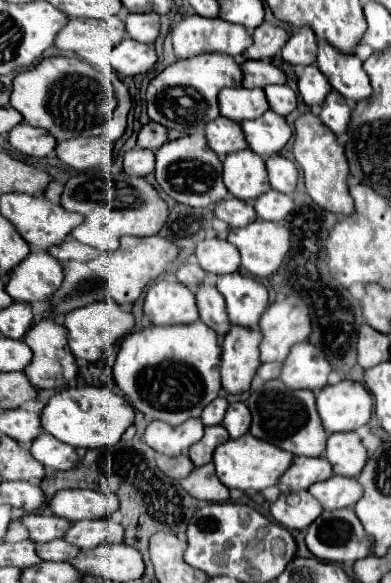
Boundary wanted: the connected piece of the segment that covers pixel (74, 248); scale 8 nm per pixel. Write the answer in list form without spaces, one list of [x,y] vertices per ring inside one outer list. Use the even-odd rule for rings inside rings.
[[[68,238],[64,240],[62,244],[56,244],[48,250],[56,260],[60,260],[62,264],[64,262],[70,262],[70,260],[80,260],[80,262],[86,262],[86,260],[92,260],[100,254],[100,250],[92,248],[92,246],[86,246],[86,244],[80,244],[78,240],[74,238]]]

